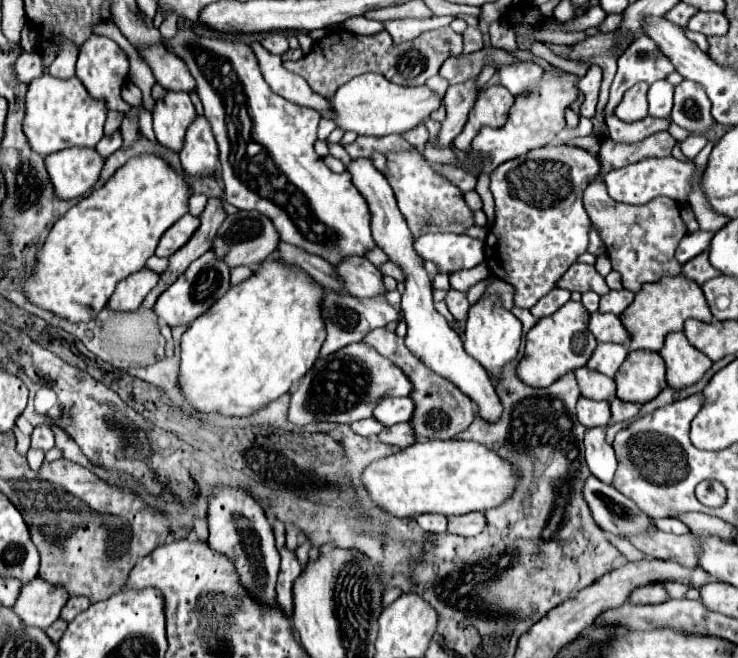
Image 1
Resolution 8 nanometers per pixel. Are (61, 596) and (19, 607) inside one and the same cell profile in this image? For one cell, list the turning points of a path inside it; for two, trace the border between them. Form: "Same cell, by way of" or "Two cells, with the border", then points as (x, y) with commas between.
Same cell, by way of (40, 607)

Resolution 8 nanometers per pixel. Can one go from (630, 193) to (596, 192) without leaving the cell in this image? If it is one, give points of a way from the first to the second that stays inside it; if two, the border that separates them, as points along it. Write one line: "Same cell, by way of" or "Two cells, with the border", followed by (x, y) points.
Two cells, with the border (603, 176), (611, 199), (636, 206), (644, 205), (651, 201)

